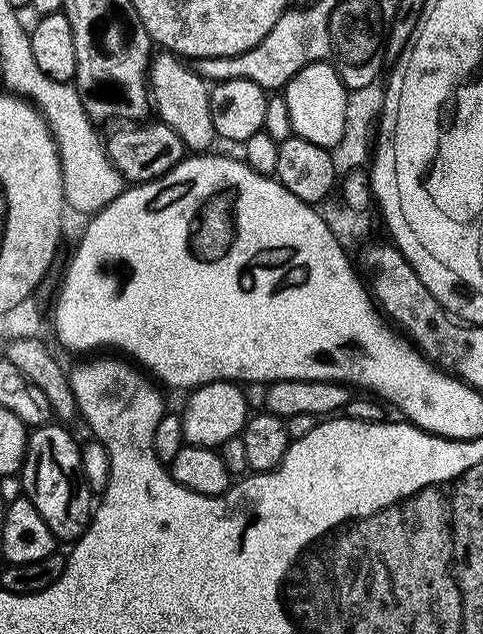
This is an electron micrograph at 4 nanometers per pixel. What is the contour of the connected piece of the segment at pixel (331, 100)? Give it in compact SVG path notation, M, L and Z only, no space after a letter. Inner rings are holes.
M315 62L298 71L282 91L286 108L290 108L293 135L310 140L310 144L336 146L342 138L348 93L338 72L328 62Z

